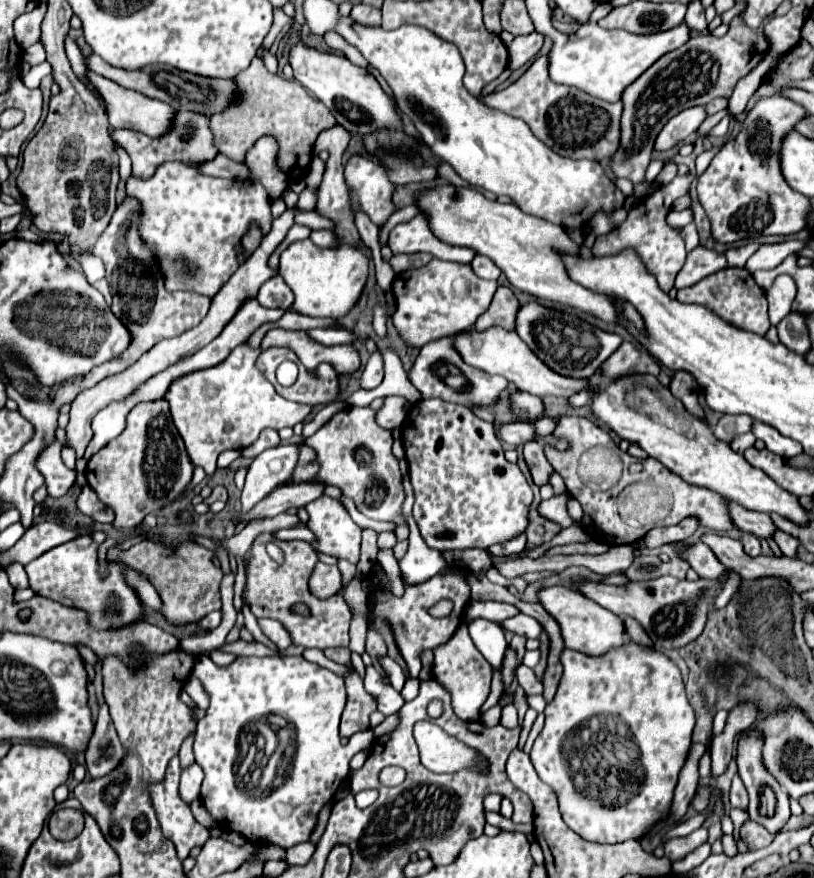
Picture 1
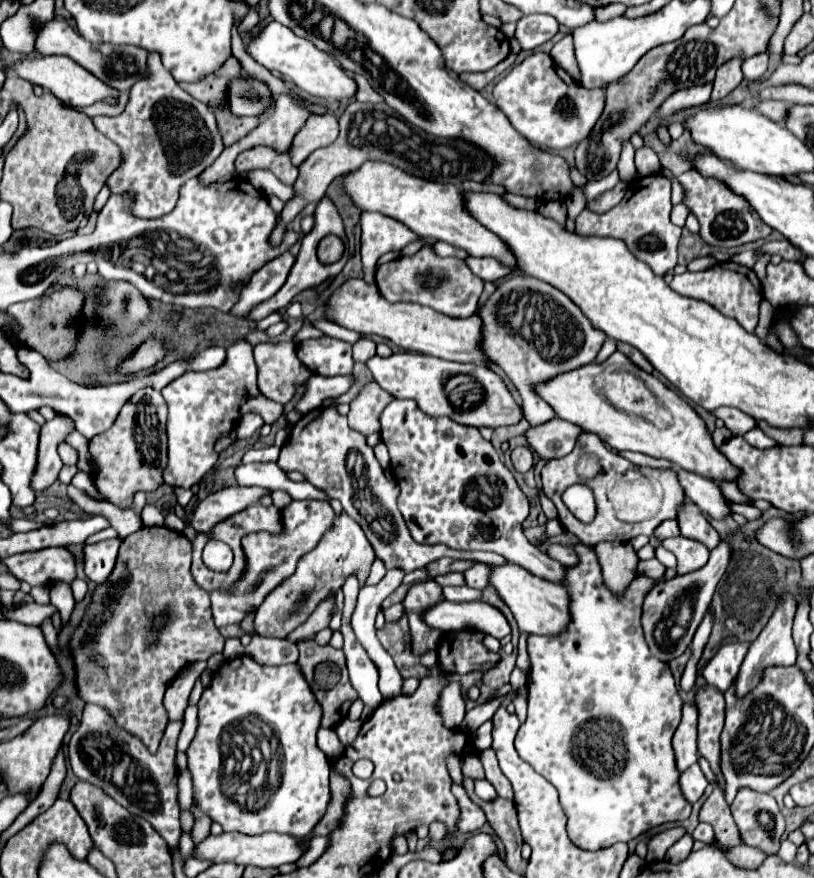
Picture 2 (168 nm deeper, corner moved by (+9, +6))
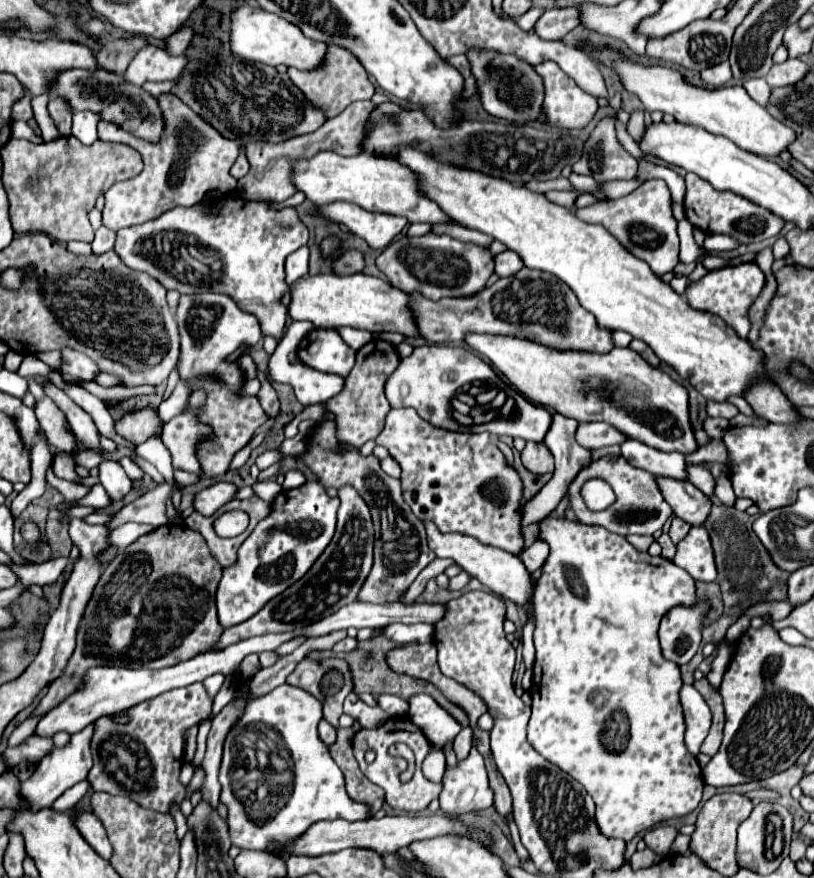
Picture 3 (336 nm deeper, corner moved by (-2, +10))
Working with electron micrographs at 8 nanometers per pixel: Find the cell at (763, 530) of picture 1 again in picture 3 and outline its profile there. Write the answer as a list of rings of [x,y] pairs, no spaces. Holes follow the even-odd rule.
[[[626,440],[622,446],[622,456],[638,468],[648,470],[650,474],[670,476],[670,478],[686,478],[686,464],[682,454],[660,452],[656,448],[648,448],[648,444],[640,444],[636,440]]]

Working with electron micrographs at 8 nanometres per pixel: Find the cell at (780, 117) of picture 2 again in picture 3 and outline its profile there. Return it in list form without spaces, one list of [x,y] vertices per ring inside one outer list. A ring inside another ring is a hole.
[[[756,78],[756,80],[746,80],[744,84],[744,90],[748,92],[748,96],[752,98],[752,100],[756,100],[758,104],[768,104],[768,96],[770,96],[770,88],[768,88],[768,84],[766,84],[766,80],[764,78]]]

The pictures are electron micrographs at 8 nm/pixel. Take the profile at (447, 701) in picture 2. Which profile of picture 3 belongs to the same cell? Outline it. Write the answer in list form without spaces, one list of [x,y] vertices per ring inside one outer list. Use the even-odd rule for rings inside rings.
[[[416,694],[409,701],[408,718],[428,736],[428,742],[436,748],[442,748],[460,732],[460,724],[428,694]]]

